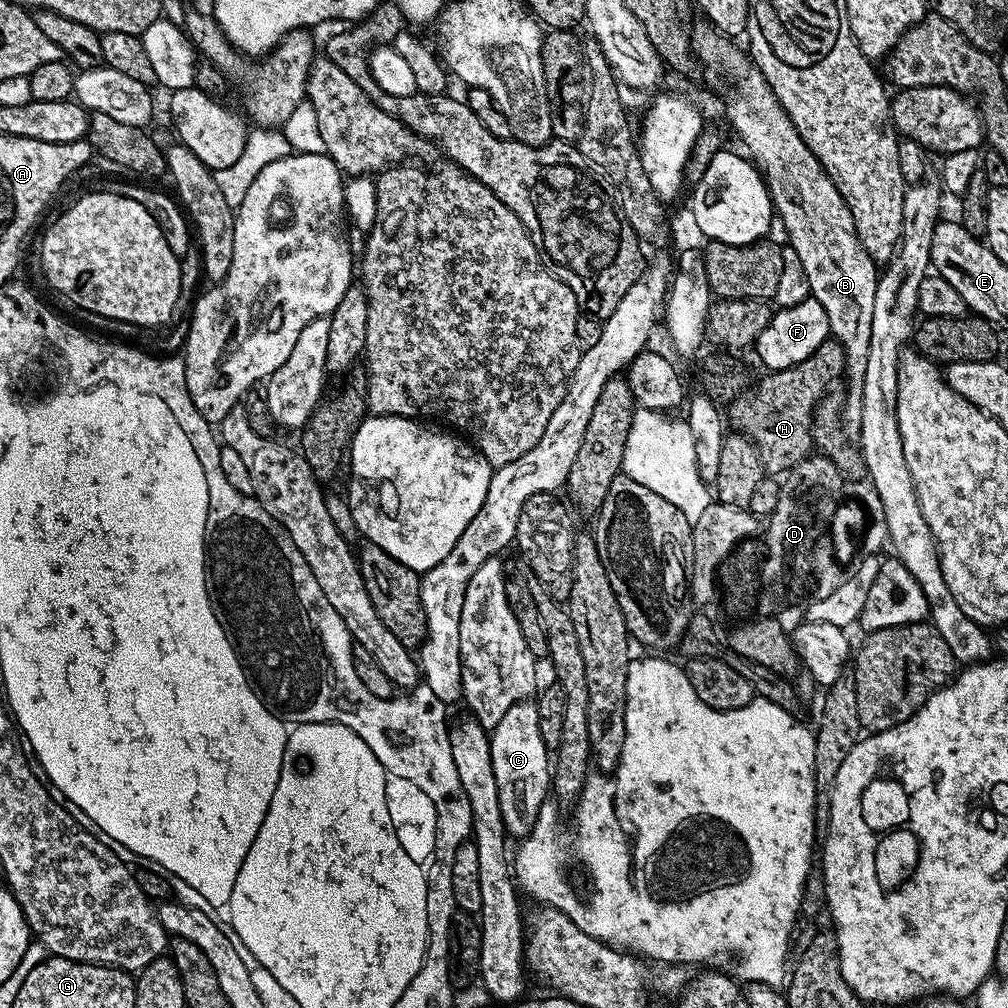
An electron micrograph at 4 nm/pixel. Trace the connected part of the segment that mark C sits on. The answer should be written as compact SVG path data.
M521 702L510 706L490 735L490 758L494 762L494 782L498 782L498 802L505 833L512 838L526 837L540 817L540 808L549 799L553 774L550 749L542 742L542 733L538 730L535 703Z

